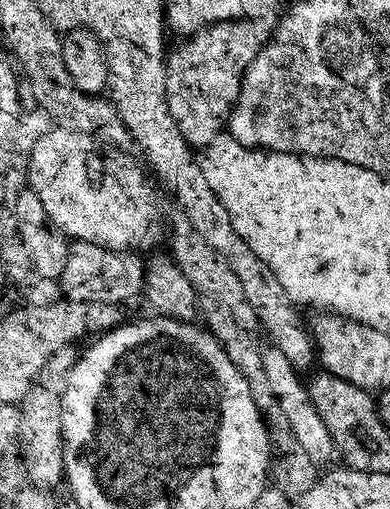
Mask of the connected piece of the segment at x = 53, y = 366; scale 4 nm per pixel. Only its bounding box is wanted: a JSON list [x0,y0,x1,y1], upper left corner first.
[19,346,78,489]

